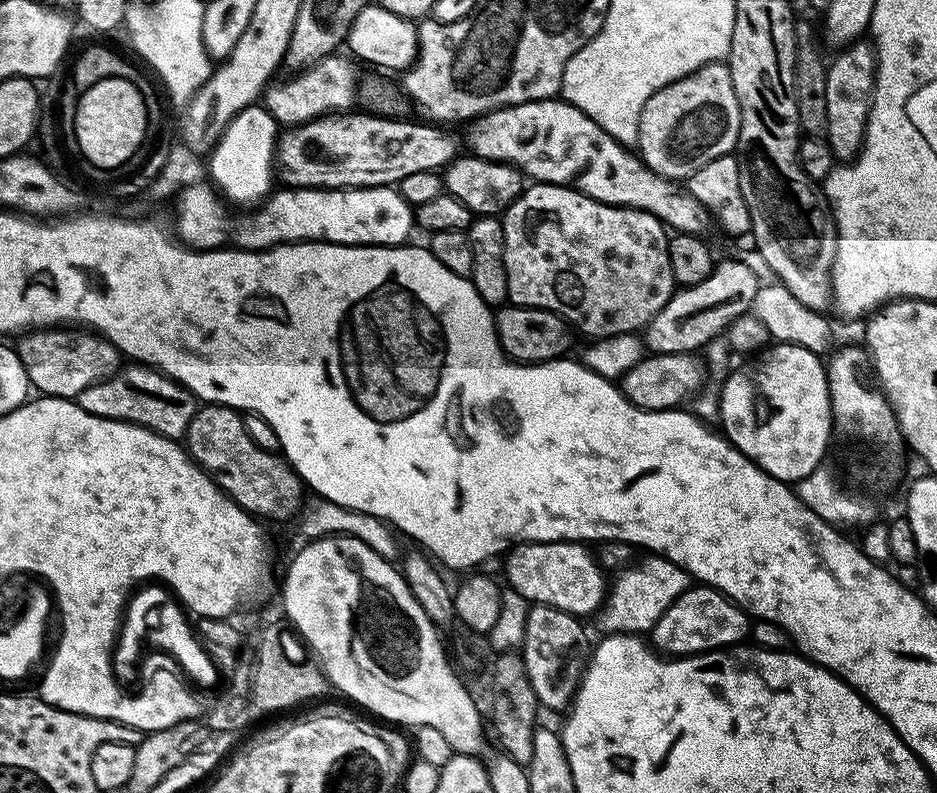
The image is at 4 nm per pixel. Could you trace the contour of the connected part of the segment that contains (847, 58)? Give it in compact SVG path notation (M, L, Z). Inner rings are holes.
M855 42L839 49L835 55L836 68L829 67L826 78L826 139L837 161L851 162L864 144L864 131L876 89L876 53L871 43Z

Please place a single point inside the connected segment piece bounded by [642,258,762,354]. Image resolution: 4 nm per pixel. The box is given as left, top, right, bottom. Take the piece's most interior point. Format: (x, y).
(693, 317)

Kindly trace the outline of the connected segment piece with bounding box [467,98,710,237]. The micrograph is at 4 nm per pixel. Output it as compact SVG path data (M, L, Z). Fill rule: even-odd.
M563 98L535 100L511 104L505 108L495 108L484 116L476 117L467 125L467 128L468 144L472 147L469 148L471 155L503 164L513 164L524 173L529 181L541 184L561 184L603 204L614 204L617 208L637 208L643 212L649 212L654 218L658 218L661 224L669 229L676 228L672 230L680 234L703 237L708 224L710 225L708 211L688 193L687 187L647 168L635 151L629 150L610 134L606 134L606 130L602 130L598 122L582 114L578 106L568 103Z

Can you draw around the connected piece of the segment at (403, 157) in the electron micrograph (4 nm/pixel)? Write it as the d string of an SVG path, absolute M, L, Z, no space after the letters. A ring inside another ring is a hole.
M349 110L339 114L319 116L316 120L311 120L305 124L298 124L281 131L276 141L276 159L274 161L274 168L278 173L279 183L290 188L382 188L385 186L396 186L399 185L402 178L406 178L406 174L418 174L418 170L430 170L431 172L443 170L458 155L456 140L444 129L447 127L437 126L432 122L411 124L408 120L400 120L404 118L389 118L383 114L369 114L367 111L365 111L366 113L356 111Z

